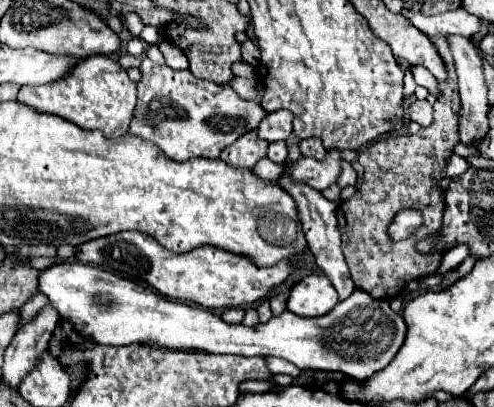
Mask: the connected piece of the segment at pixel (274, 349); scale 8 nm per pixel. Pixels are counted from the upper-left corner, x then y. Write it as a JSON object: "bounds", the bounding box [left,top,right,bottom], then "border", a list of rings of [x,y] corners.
{"bounds":[39,261,407,381],"border":[[[63,261],[41,271],[39,291],[49,297],[61,319],[73,323],[83,337],[95,339],[95,343],[149,343],[175,351],[193,349],[243,357],[271,355],[291,361],[301,371],[339,371],[355,381],[367,381],[371,375],[385,369],[405,343],[407,335],[403,317],[393,313],[385,299],[373,299],[361,289],[355,289],[349,299],[337,303],[333,311],[323,317],[307,319],[283,311],[281,315],[271,317],[269,323],[259,323],[255,327],[229,325],[201,307],[167,301],[159,293],[81,261]]]}

